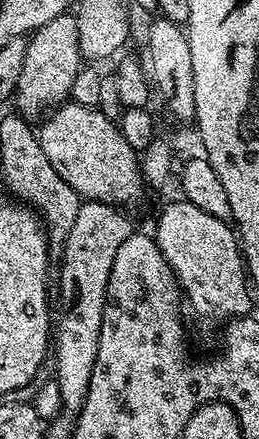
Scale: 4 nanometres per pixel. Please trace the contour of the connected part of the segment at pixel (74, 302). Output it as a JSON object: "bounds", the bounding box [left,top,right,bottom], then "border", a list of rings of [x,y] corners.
{"bounds":[54,200,134,414],"border":[[[101,200],[81,203],[78,218],[74,218],[74,227],[64,243],[60,260],[60,325],[54,328],[54,356],[56,352],[56,372],[54,379],[61,391],[63,411],[75,414],[84,405],[84,399],[90,386],[90,374],[94,374],[94,358],[98,358],[98,334],[102,330],[102,314],[106,302],[106,286],[110,282],[110,266],[114,266],[114,257],[118,255],[118,246],[130,238],[134,230],[132,220],[123,207],[104,204]]]}

